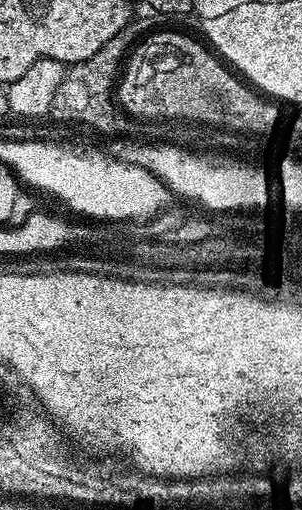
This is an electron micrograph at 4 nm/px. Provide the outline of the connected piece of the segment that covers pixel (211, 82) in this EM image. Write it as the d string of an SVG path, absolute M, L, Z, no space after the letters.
M154 32L139 46L133 47L119 77L118 104L125 113L128 111L130 115L141 116L144 120L160 120L163 116L178 118L180 106L187 103L188 97L202 92L221 93L231 102L236 100L241 84L237 73L207 43L199 44L194 37L183 36L180 32Z

